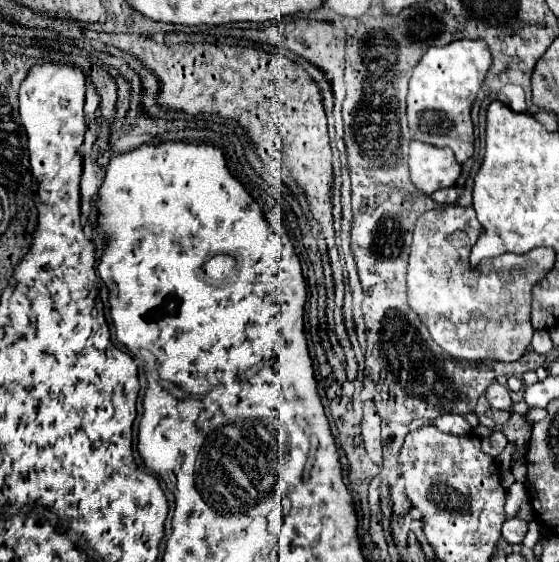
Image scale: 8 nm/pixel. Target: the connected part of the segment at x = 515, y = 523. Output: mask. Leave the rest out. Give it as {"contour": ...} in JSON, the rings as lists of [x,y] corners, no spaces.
{"contour":[[[506,519],[504,527],[502,527],[502,537],[506,543],[522,543],[526,535],[526,523],[520,519]]]}

